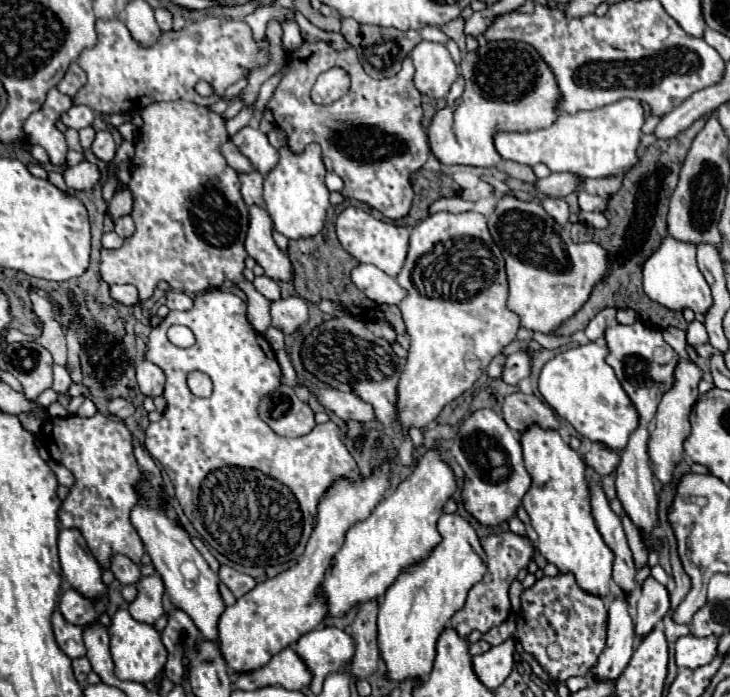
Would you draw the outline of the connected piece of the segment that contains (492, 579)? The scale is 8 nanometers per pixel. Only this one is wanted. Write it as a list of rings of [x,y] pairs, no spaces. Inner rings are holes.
[[[500,532],[500,534],[492,534],[488,538],[482,540],[482,548],[486,552],[486,574],[484,578],[468,592],[468,600],[464,604],[462,610],[458,610],[452,618],[450,618],[450,626],[460,634],[460,636],[468,636],[472,630],[480,630],[480,632],[488,632],[490,628],[502,624],[508,618],[510,612],[510,602],[508,602],[508,588],[510,582],[518,576],[518,572],[522,568],[528,566],[532,554],[534,554],[534,546],[530,544],[528,538],[520,538],[512,532]]]

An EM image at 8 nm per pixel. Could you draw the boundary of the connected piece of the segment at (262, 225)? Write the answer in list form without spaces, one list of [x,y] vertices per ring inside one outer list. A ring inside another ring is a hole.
[[[250,206],[250,228],[246,236],[246,252],[262,268],[264,274],[276,282],[290,282],[294,278],[292,262],[286,252],[278,248],[272,238],[272,220],[260,206]]]

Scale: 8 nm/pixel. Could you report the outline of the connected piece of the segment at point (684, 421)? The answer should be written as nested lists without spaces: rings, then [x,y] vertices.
[[[680,360],[676,370],[674,370],[674,386],[672,390],[668,390],[660,404],[658,404],[658,412],[656,412],[656,424],[650,432],[650,442],[648,442],[648,452],[650,452],[650,460],[656,464],[656,478],[662,484],[668,484],[672,478],[672,470],[674,466],[682,460],[682,442],[686,440],[688,432],[690,432],[690,410],[694,406],[694,402],[698,400],[698,382],[702,380],[702,368],[692,362],[692,360]]]

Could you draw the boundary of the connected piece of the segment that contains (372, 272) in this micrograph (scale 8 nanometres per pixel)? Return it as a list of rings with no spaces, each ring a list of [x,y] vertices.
[[[358,264],[352,270],[352,282],[376,304],[400,304],[408,296],[392,276],[372,264]]]

